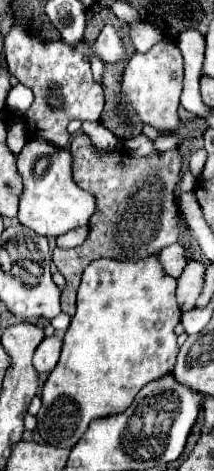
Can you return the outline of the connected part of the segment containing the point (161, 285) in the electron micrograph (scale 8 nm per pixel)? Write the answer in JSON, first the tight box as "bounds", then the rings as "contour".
{"bounds":[36,255,180,449],"contour":[[[158,255],[138,261],[96,259],[84,269],[78,289],[78,309],[64,335],[60,361],[44,383],[42,407],[36,415],[38,433],[46,443],[72,449],[92,419],[124,411],[148,381],[172,371],[178,355],[174,327],[180,323],[174,291],[176,279],[162,269]]]}

